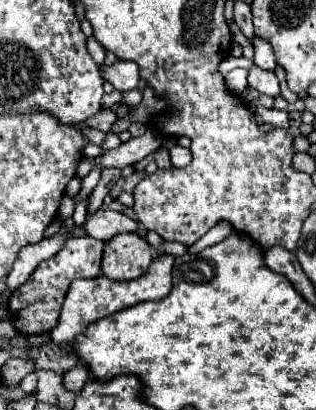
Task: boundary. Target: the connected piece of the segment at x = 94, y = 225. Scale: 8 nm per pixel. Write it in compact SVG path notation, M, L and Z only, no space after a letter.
M98 210L94 214L88 214L84 228L88 236L108 242L120 232L138 232L138 222L116 210Z

